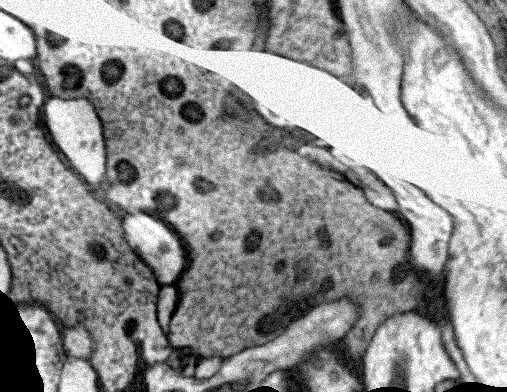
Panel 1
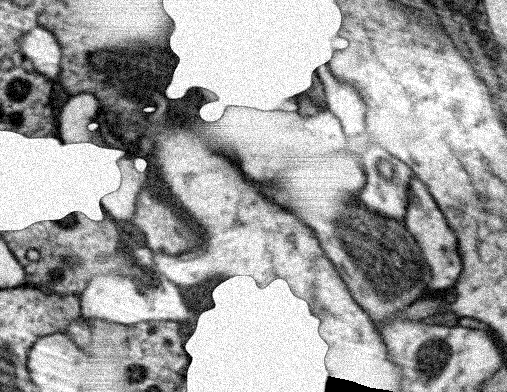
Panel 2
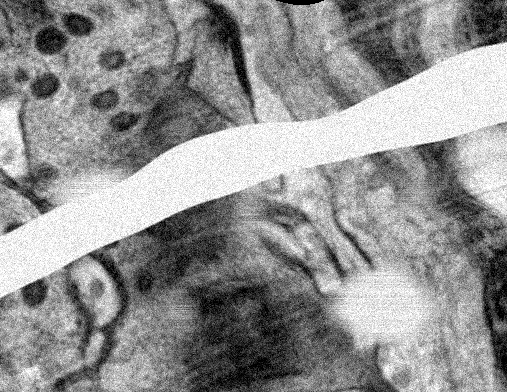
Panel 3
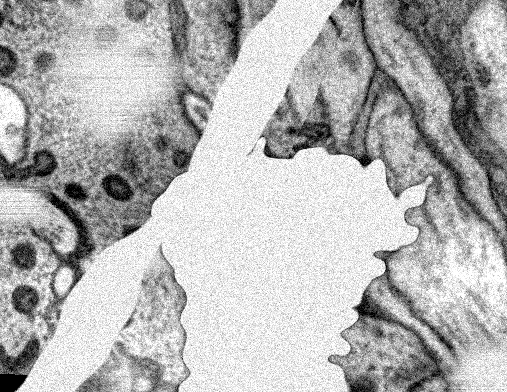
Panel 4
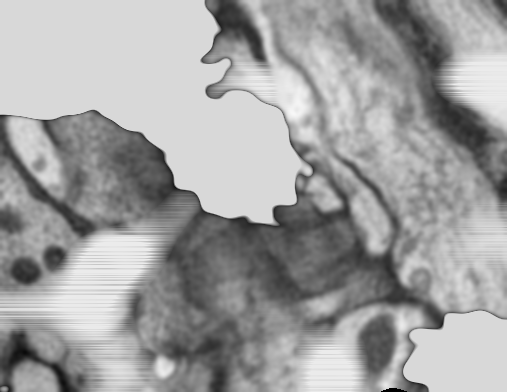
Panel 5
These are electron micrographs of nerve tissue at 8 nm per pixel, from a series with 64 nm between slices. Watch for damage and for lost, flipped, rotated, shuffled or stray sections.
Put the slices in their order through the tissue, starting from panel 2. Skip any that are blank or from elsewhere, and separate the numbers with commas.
2, 5, 3, 1, 4

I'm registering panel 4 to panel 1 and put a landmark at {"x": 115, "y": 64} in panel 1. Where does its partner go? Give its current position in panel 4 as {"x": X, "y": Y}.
{"x": 50, "y": 56}

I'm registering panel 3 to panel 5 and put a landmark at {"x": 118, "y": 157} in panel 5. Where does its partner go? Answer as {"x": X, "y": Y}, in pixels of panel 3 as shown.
{"x": 88, "y": 156}

